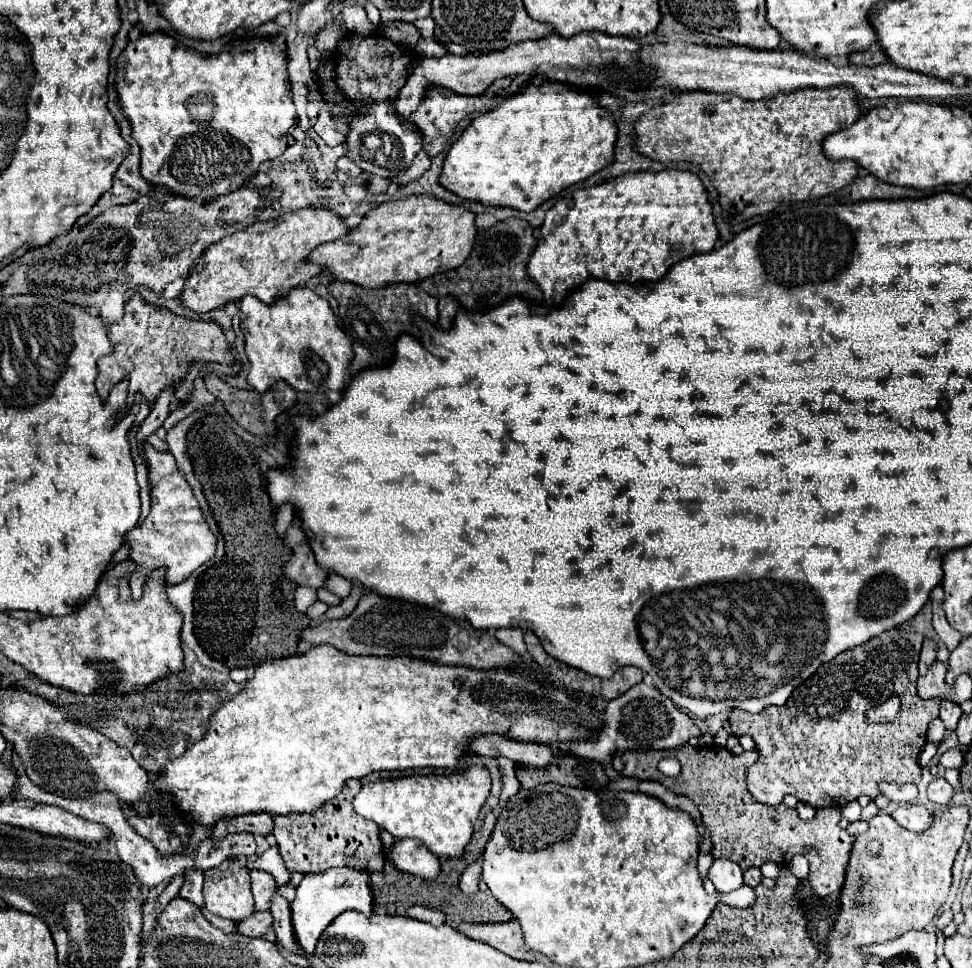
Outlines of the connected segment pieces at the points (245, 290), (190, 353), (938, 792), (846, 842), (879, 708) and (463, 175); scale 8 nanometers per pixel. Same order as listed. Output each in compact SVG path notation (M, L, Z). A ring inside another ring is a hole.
M305 207L275 221L253 223L205 251L201 261L191 269L181 291L183 305L207 313L229 301L239 301L243 295L255 295L257 299L271 303L275 297L285 295L289 289L323 273L325 267L307 261L309 253L321 243L345 237L349 231L351 227L347 227L339 215L323 207Z
M135 291L127 301L123 319L109 327L109 339L115 345L115 353L99 361L97 375L97 393L103 399L107 399L107 393L115 383L129 375L129 389L139 391L143 397L149 399L149 403L153 403L165 385L171 385L175 379L187 373L187 365L191 361L233 361L231 347L215 321L205 323L197 319L179 317L165 307L147 303L139 291Z
M937 777L935 781L931 781L927 785L927 795L933 803L939 803L939 805L947 805L953 797L953 787L949 787L949 783L943 779L943 777Z
M683 745L671 751L629 751L629 753L623 753L623 763L625 765L621 775L659 781L673 793L685 795L697 805L697 809L703 815L703 821L711 829L715 859L735 861L743 871L747 871L749 867L761 867L767 861L773 861L785 867L789 865L793 855L801 853L809 861L810 873L807 880L814 895L827 897L841 889L843 875L849 863L849 853L855 839L837 825L839 819L843 817L839 807L819 809L819 815L815 815L809 821L803 821L797 809L791 809L785 805L763 805L755 801L745 787L745 767L749 767L749 759L741 761L739 755L733 755L731 751L715 745L697 747L697 749ZM663 757L679 759L681 763L679 777L675 779L665 777L657 769L657 763ZM807 845L819 849L819 855L809 855L805 851Z
M893 693L893 695L889 695L883 703L877 703L877 705L873 705L873 707L869 707L867 713L865 713L865 719L867 719L869 723L889 723L889 721L893 721L893 719L897 717L899 709L901 709L901 701L899 701L899 697Z
M543 81L541 85L529 83L517 95L505 99L497 109L477 117L453 143L443 165L441 185L463 199L475 199L483 205L513 207L519 211L533 211L549 197L561 193L595 171L605 169L615 157L617 123L607 107L601 107L595 93L579 91L577 87Z

